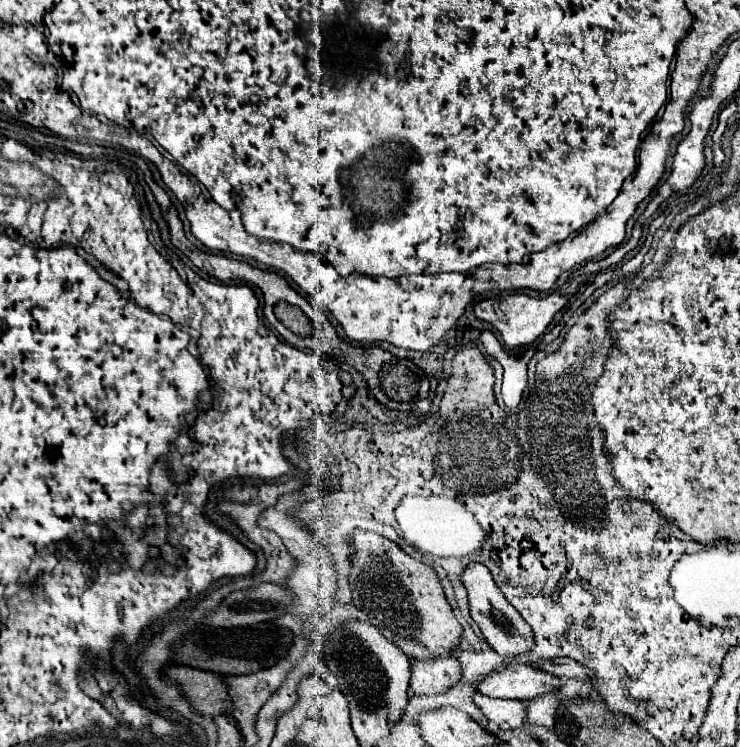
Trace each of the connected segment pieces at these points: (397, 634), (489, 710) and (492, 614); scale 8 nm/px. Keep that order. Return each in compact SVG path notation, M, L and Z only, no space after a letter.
M357 529L351 537L351 573L349 585L353 603L367 619L403 653L411 657L435 657L435 653L451 653L459 645L461 625L457 623L431 565L407 555L397 543Z
M481 693L473 695L473 703L483 711L489 723L501 729L515 729L527 725L525 719L525 707L521 701L505 701L505 699L493 699L485 697Z
M469 563L463 573L461 573L461 581L467 589L467 597L469 597L469 611L471 611L471 619L479 625L481 635L485 637L485 641L501 655L507 659L513 659L519 653L525 653L531 649L533 645L533 633L531 627L521 619L521 615L517 613L515 607L509 605L509 601L505 601L505 595L499 591L499 587L495 585L491 571L485 569L483 563Z

